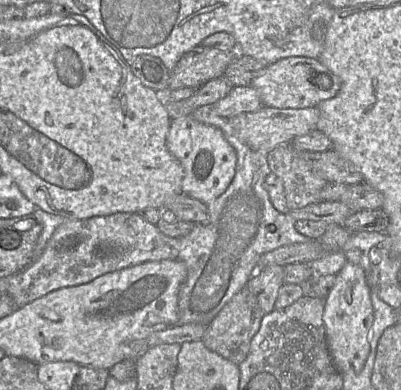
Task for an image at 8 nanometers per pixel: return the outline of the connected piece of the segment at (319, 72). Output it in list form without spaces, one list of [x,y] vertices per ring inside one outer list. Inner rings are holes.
[[[293,56],[268,65],[250,85],[258,91],[264,107],[301,109],[333,98],[341,87],[341,79],[318,58]]]

